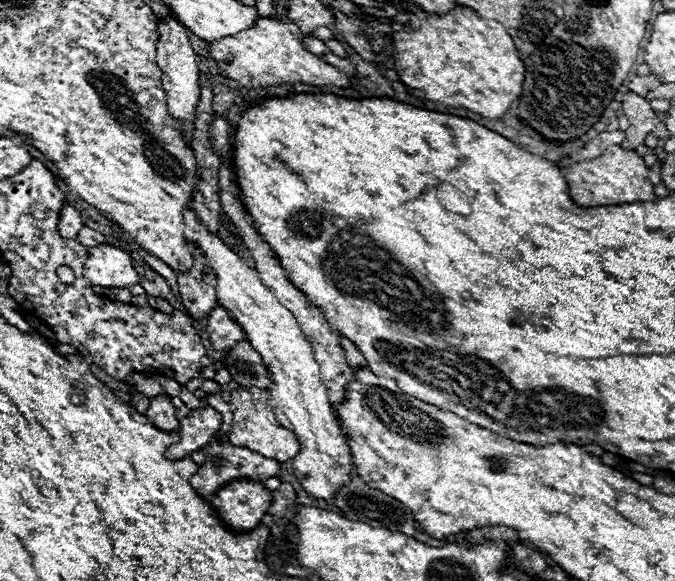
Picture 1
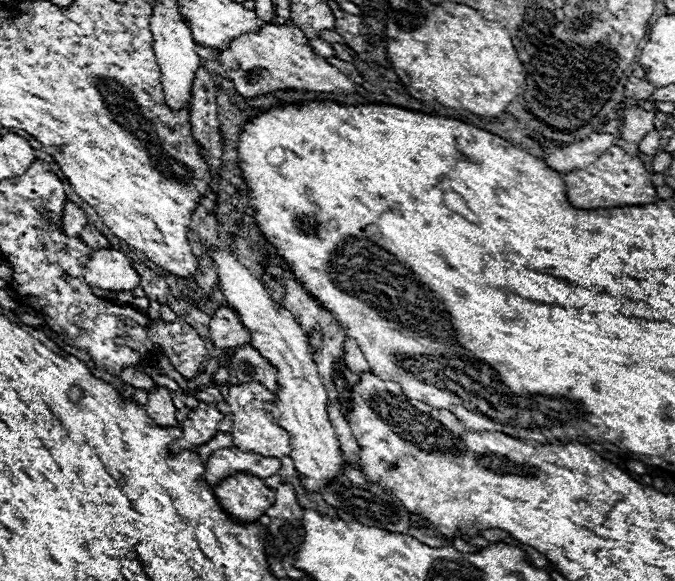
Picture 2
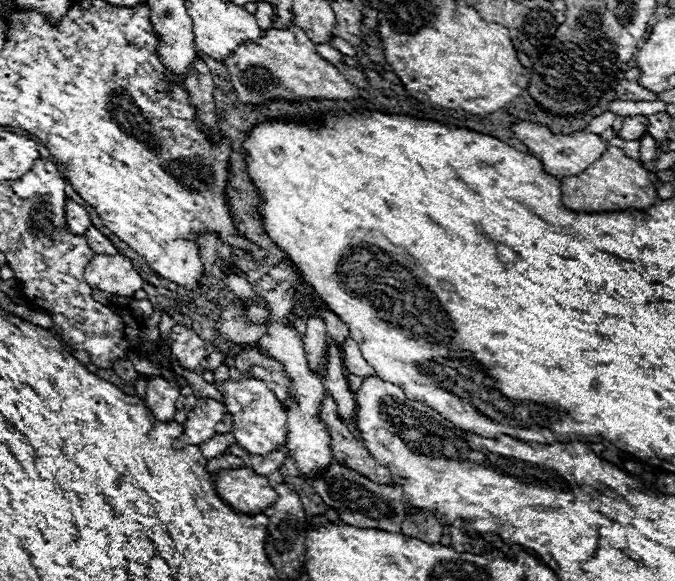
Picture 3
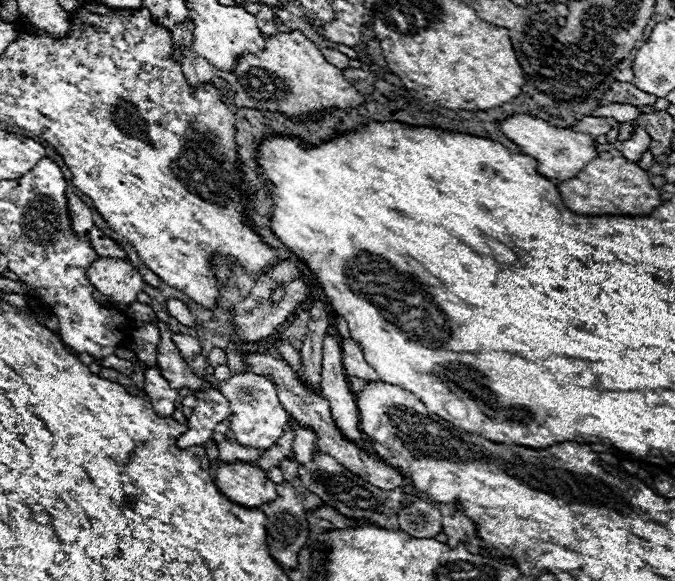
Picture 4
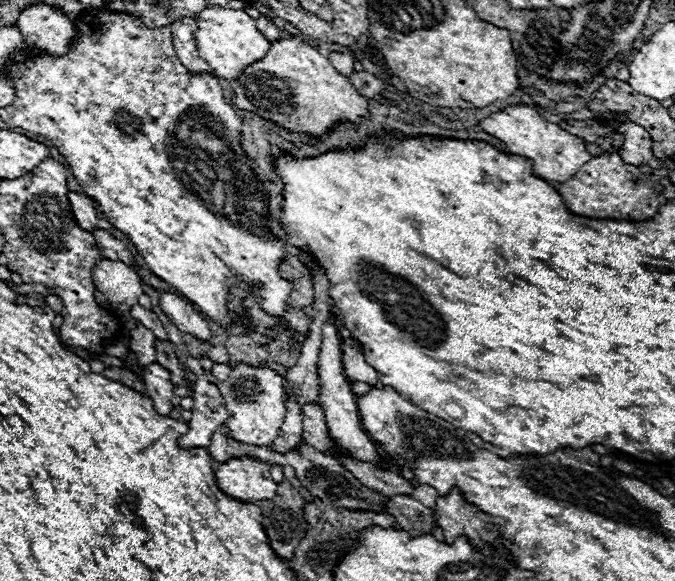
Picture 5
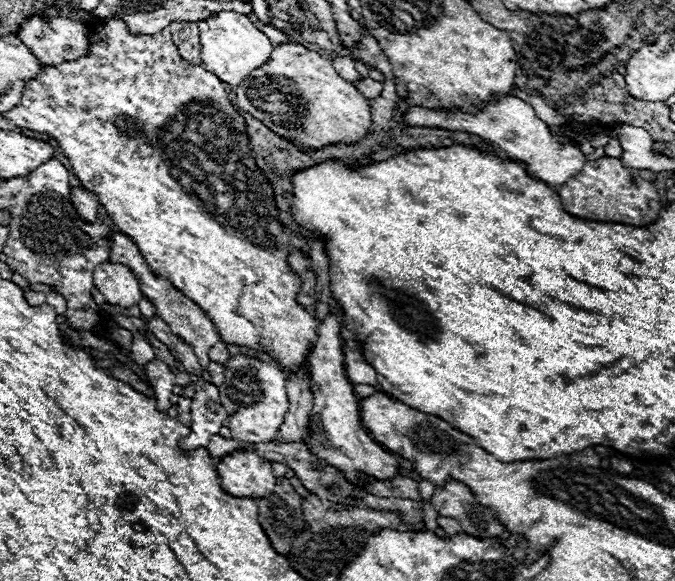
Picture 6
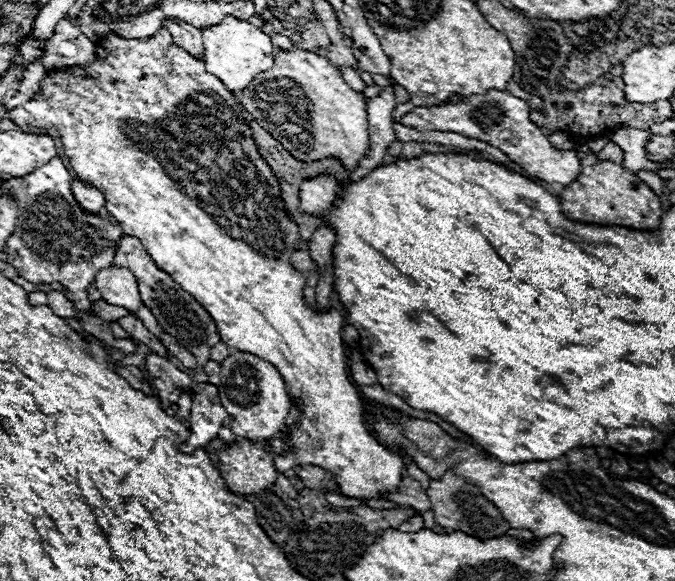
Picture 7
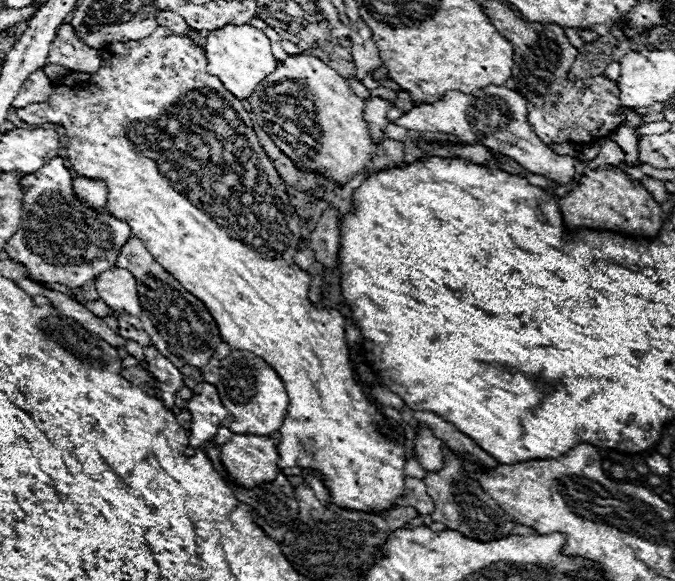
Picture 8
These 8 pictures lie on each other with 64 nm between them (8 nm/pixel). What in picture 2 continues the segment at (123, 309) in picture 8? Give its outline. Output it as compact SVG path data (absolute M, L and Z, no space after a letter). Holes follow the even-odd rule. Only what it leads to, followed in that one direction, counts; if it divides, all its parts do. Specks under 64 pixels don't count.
M92 250L92 256L84 266L84 280L92 288L112 292L132 292L140 286L140 276L132 268L130 258L118 250Z

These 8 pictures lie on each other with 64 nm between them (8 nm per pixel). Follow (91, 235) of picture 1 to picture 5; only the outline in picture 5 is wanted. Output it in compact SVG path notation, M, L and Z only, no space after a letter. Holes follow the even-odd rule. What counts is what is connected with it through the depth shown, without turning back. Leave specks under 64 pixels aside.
M96 230L96 240L98 240L98 246L102 250L102 254L108 258L108 260L124 260L124 264L132 264L136 268L136 260L134 260L134 254L130 252L130 248L114 238L112 234L108 234L106 230Z

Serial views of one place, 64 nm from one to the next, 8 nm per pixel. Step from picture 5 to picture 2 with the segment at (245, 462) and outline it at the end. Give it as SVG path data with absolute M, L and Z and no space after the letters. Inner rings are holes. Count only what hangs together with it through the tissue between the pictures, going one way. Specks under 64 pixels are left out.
M250 472L224 478L218 482L218 486L214 486L214 496L218 498L220 506L224 506L224 510L238 522L258 520L276 500L274 490L268 488L262 478L256 478Z

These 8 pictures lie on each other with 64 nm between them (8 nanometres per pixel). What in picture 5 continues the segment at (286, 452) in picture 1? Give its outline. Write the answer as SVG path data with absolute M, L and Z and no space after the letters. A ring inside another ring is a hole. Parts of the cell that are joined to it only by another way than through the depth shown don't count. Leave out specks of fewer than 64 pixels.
M238 362L236 366L232 366L230 376L218 384L218 388L224 396L224 402L228 404L230 416L224 425L233 432L230 434L231 438L254 446L268 446L278 438L280 426L286 416L284 386L278 372L268 366L248 366L244 362Z

